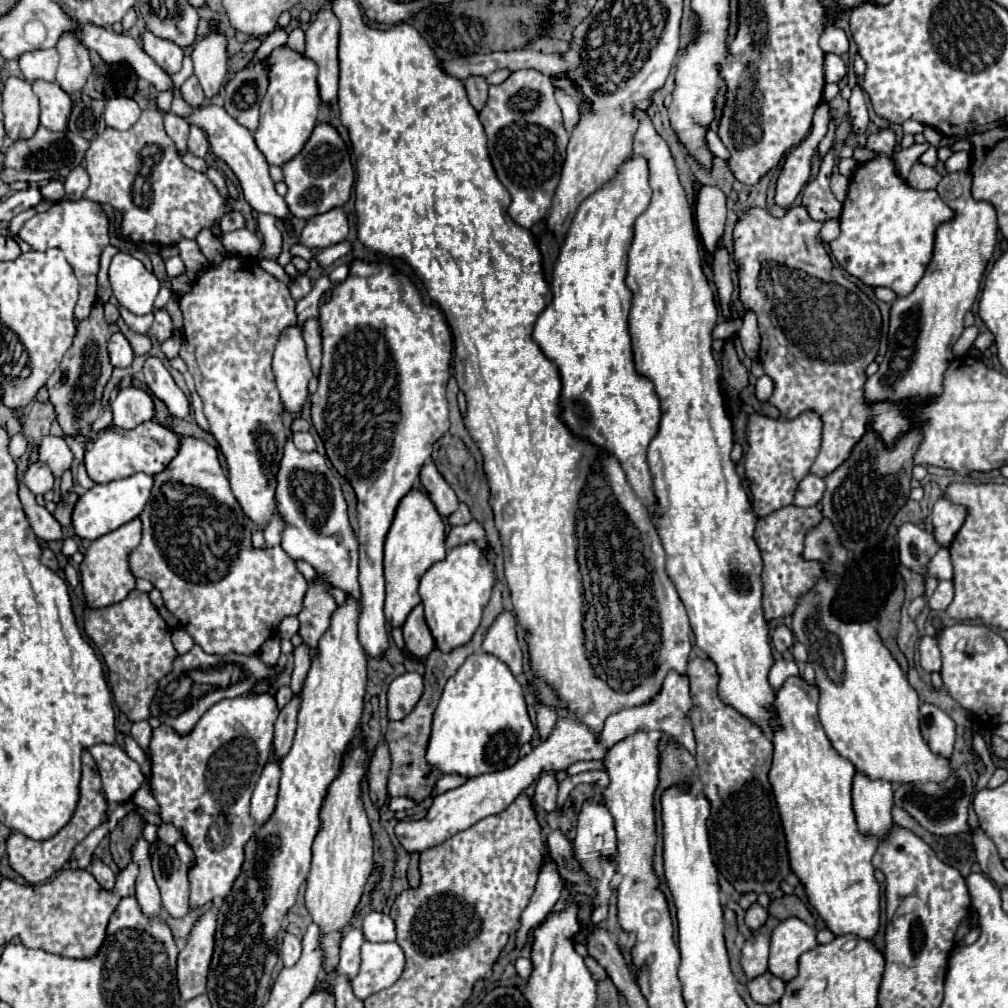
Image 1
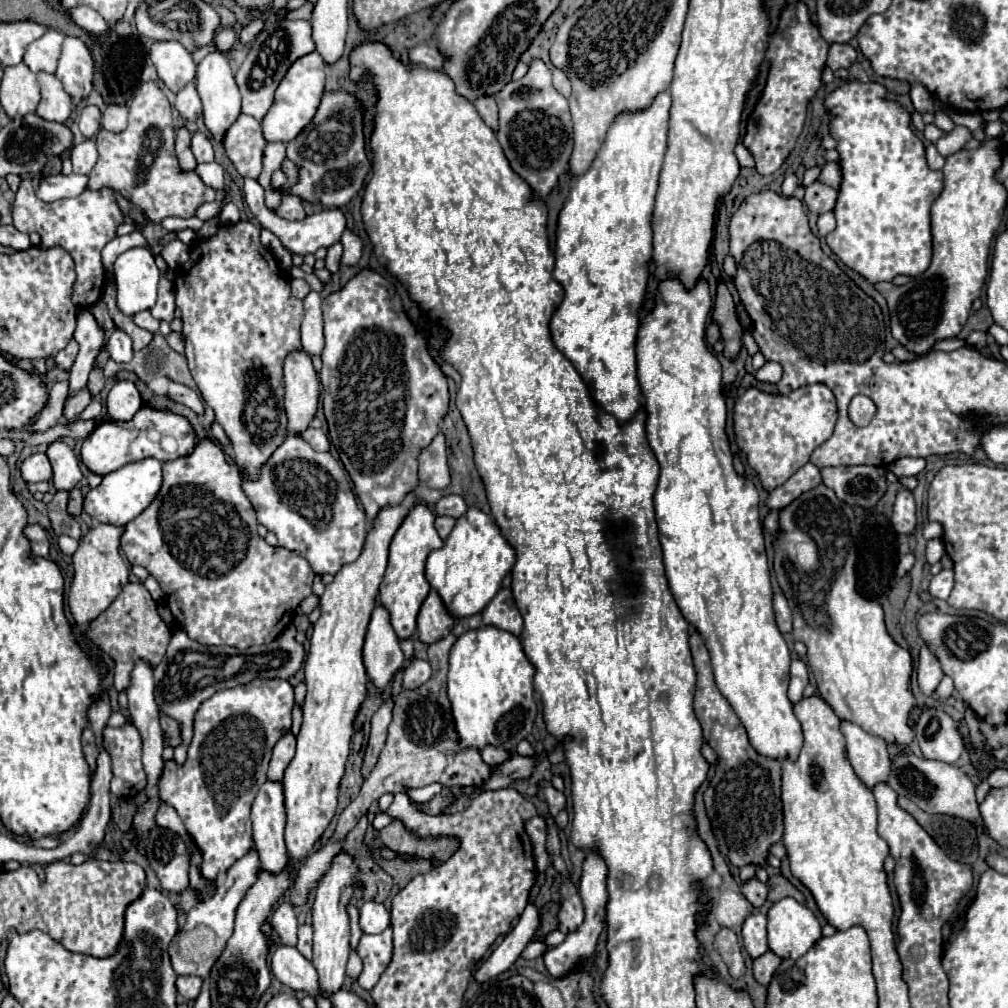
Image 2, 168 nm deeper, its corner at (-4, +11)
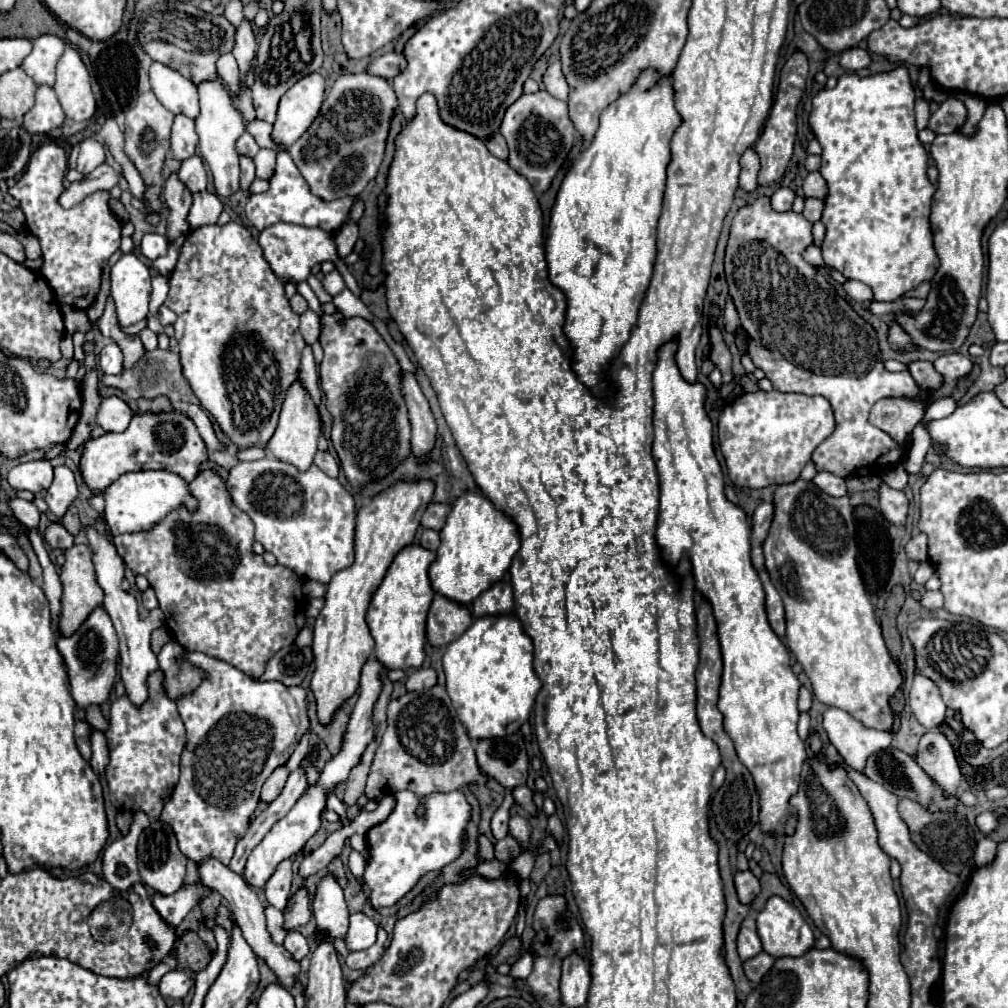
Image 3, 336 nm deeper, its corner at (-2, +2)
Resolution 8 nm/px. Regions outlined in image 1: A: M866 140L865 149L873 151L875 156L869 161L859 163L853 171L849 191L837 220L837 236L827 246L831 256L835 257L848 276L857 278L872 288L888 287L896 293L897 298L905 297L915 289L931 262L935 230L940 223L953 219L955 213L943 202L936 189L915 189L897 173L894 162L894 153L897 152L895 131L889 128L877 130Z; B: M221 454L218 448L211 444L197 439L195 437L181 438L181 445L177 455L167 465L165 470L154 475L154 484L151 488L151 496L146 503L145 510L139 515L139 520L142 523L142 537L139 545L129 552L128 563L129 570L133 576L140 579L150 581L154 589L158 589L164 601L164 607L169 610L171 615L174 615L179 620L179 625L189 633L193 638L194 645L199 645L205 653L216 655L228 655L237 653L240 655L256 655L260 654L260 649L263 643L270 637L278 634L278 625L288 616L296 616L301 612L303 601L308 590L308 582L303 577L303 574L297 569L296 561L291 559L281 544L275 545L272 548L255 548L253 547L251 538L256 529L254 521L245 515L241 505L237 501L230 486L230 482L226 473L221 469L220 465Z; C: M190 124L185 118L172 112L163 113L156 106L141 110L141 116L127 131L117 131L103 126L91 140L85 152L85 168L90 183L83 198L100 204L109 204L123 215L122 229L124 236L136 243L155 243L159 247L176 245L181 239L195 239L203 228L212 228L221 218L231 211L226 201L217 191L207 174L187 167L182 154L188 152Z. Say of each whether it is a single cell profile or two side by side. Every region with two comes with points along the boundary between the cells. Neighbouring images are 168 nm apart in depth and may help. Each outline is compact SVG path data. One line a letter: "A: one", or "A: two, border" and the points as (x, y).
A: one
B: one
C: two, border (165, 113), (163, 115), (163, 128), (180, 155)

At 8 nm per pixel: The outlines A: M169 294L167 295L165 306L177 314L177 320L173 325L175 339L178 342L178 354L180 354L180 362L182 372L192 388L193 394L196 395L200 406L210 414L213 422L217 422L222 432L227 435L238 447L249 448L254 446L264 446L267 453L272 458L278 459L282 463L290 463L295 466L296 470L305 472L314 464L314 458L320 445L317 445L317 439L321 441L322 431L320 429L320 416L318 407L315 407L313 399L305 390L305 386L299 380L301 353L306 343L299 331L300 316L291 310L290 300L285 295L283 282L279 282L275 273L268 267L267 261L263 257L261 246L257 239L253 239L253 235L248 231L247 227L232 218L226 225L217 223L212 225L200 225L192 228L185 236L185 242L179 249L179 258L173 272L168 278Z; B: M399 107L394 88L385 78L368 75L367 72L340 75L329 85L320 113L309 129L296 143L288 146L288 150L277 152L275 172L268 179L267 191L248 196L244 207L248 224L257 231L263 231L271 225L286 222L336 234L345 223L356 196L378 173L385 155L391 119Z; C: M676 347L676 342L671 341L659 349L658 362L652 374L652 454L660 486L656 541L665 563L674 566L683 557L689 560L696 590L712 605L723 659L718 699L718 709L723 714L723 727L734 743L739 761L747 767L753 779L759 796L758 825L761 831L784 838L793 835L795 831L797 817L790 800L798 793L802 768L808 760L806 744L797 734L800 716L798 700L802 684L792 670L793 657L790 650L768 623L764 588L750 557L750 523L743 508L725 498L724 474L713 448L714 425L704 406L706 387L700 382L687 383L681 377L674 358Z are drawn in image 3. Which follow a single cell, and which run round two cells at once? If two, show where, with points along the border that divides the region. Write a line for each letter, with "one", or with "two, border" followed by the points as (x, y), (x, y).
A: two, border (298, 380), (288, 389), (284, 396), (274, 432), (267, 440), (265, 446)
B: two, border (288, 150), (315, 194), (324, 199), (343, 195), (355, 198)
C: one

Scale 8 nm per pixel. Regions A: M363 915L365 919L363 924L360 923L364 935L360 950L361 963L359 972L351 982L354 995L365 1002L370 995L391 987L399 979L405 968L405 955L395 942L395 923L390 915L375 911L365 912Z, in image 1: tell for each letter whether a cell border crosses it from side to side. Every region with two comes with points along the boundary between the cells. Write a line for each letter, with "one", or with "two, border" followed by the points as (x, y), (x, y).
A: two, border (364, 940), (379, 941), (394, 942)

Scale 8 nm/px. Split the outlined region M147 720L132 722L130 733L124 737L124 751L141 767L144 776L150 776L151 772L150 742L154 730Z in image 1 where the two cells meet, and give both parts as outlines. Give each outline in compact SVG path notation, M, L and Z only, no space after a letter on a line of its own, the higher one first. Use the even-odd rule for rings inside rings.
M145 719L144 721L136 721L131 723L130 727L130 734L131 737L133 737L133 740L136 741L138 745L141 746L141 749L143 749L145 756L147 759L152 760L150 755L150 742L151 738L153 737L153 728L151 728L151 725L149 724L148 719Z
M125 733L124 739L124 751L126 751L128 757L133 759L133 761L136 761L136 763L141 767L141 771L144 773L144 776L150 776L151 761L150 759L147 759L141 746L133 740L130 733Z

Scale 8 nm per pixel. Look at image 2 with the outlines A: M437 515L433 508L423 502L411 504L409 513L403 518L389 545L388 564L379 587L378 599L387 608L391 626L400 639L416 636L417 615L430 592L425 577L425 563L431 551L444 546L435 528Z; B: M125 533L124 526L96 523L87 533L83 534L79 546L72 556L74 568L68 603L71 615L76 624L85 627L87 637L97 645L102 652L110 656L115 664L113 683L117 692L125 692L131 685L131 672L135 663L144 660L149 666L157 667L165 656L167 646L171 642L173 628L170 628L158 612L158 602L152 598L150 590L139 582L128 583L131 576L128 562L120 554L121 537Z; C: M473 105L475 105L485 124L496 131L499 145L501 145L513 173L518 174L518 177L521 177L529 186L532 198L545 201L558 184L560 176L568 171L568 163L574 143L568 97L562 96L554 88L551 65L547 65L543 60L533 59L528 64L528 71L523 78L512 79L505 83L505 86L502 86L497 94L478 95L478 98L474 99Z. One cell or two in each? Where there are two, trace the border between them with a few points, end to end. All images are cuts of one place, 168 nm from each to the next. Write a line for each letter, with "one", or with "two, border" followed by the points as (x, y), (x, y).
A: one
B: two, border (127, 582), (108, 606), (84, 626)
C: two, border (494, 95), (497, 106), (496, 131)

